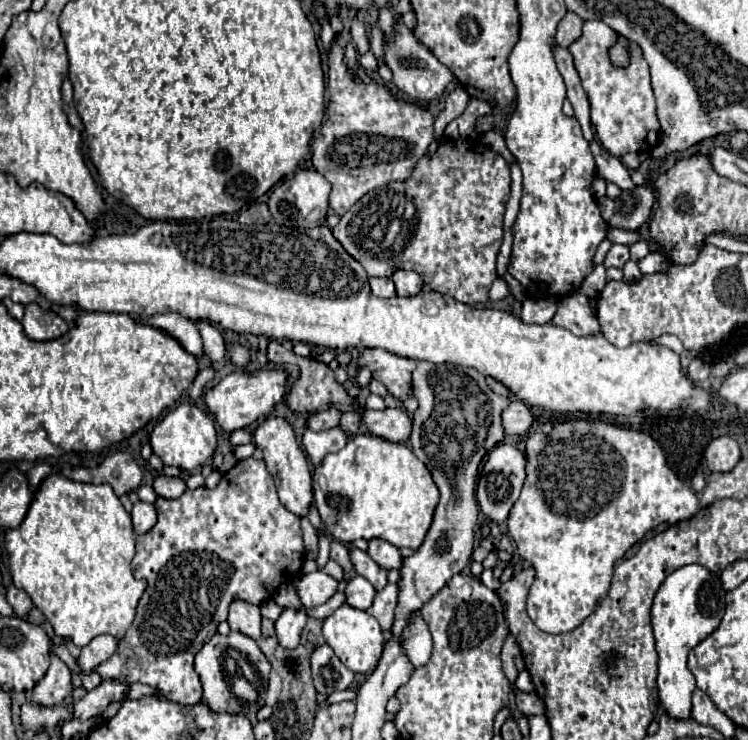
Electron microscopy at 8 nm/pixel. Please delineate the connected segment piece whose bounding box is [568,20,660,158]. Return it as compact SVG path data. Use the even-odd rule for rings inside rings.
M600 20L584 22L582 36L568 46L582 86L588 94L590 102L590 120L596 128L596 136L602 146L614 154L624 156L626 152L650 152L660 136L660 124L656 118L656 100L650 88L650 72L648 62L642 56L638 44L630 44L630 64L624 68L616 68L610 62L608 50L618 40L618 32L606 26Z

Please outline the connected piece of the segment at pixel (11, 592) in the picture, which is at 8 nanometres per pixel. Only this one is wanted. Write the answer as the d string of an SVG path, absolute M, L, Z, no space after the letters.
M10 586L6 592L6 600L8 604L14 608L14 614L18 618L26 618L28 612L32 610L32 600L24 590L18 590L16 586Z

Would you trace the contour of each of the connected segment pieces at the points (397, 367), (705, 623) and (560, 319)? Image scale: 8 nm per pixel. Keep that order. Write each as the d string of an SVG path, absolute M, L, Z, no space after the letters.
M366 348L358 356L358 366L366 366L394 398L406 400L412 396L412 370L416 360L390 354L382 348Z
M688 564L674 570L654 596L650 618L658 652L658 694L666 714L674 720L690 718L690 694L696 688L696 682L686 666L688 652L718 628L726 608L724 596L726 590L722 588L720 576L700 564Z
M572 294L564 298L558 306L552 324L570 330L576 336L596 336L600 334L600 324L594 308L590 308L584 294Z

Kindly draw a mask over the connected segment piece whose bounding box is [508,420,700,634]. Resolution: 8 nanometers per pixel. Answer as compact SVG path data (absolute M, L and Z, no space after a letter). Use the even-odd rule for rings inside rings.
M574 420L574 422L556 424L554 430L550 432L550 436L544 434L544 432L530 432L528 438L526 438L526 482L524 482L520 498L510 508L510 514L508 514L508 534L516 542L518 554L524 560L528 560L532 564L532 568L536 570L536 580L534 580L534 584L530 588L530 594L528 594L528 616L534 620L534 624L540 630L550 632L550 634L562 634L562 632L574 630L606 598L614 566L616 566L618 560L622 560L622 556L626 554L626 550L632 544L640 542L648 530L660 526L662 522L676 524L676 522L692 518L698 510L700 510L700 500L698 500L696 492L690 490L688 486L684 486L684 482L680 482L678 476L668 468L662 448L658 446L658 442L650 434L630 430L630 428L620 428L620 426L614 426L614 424L608 424L608 422L592 422L592 420Z

